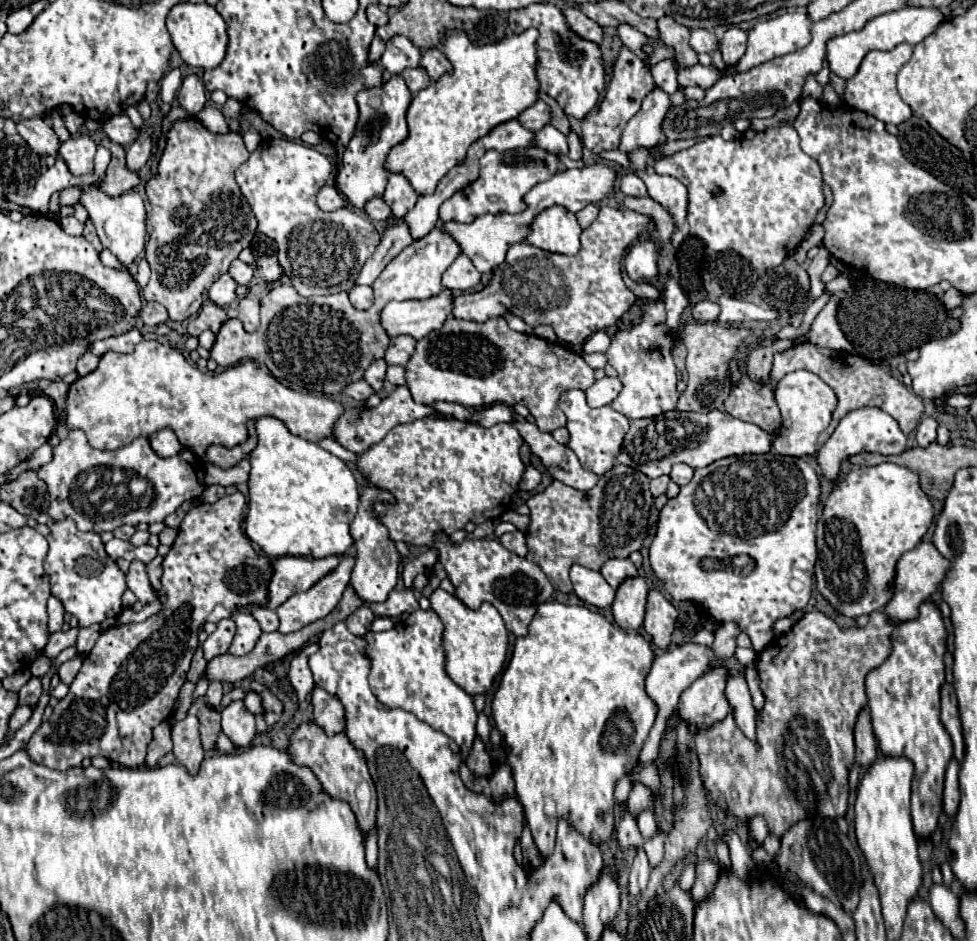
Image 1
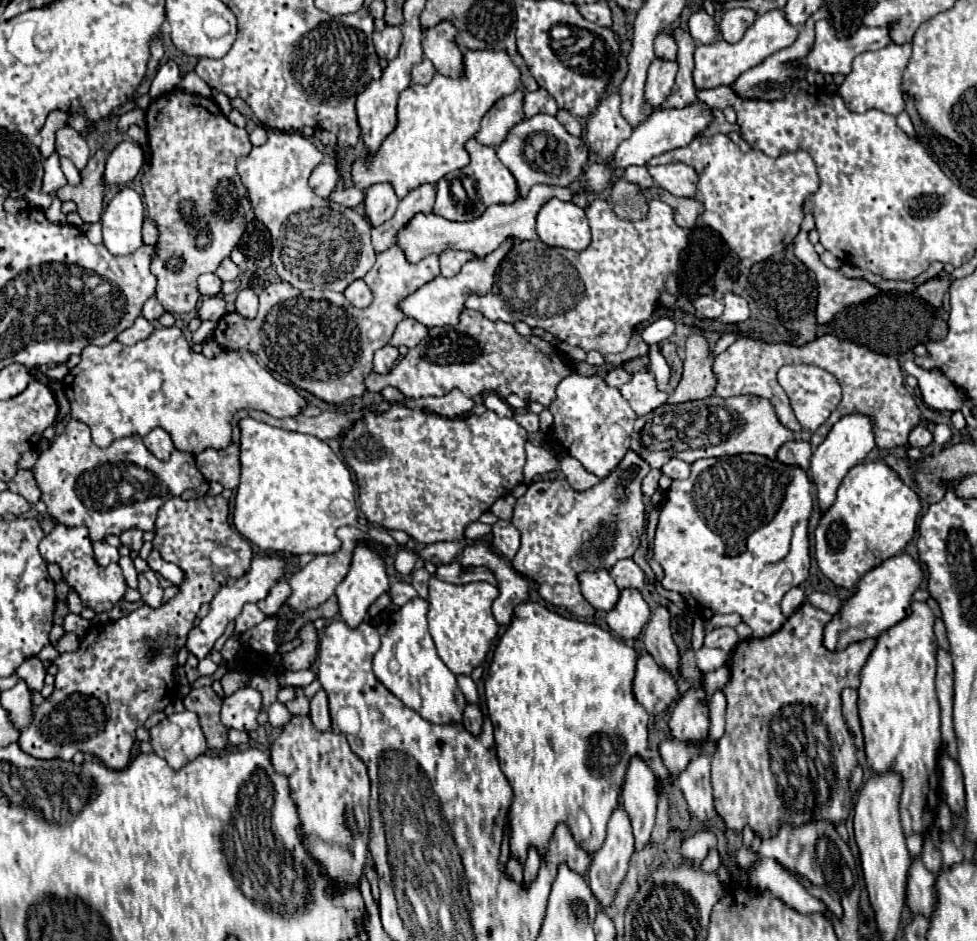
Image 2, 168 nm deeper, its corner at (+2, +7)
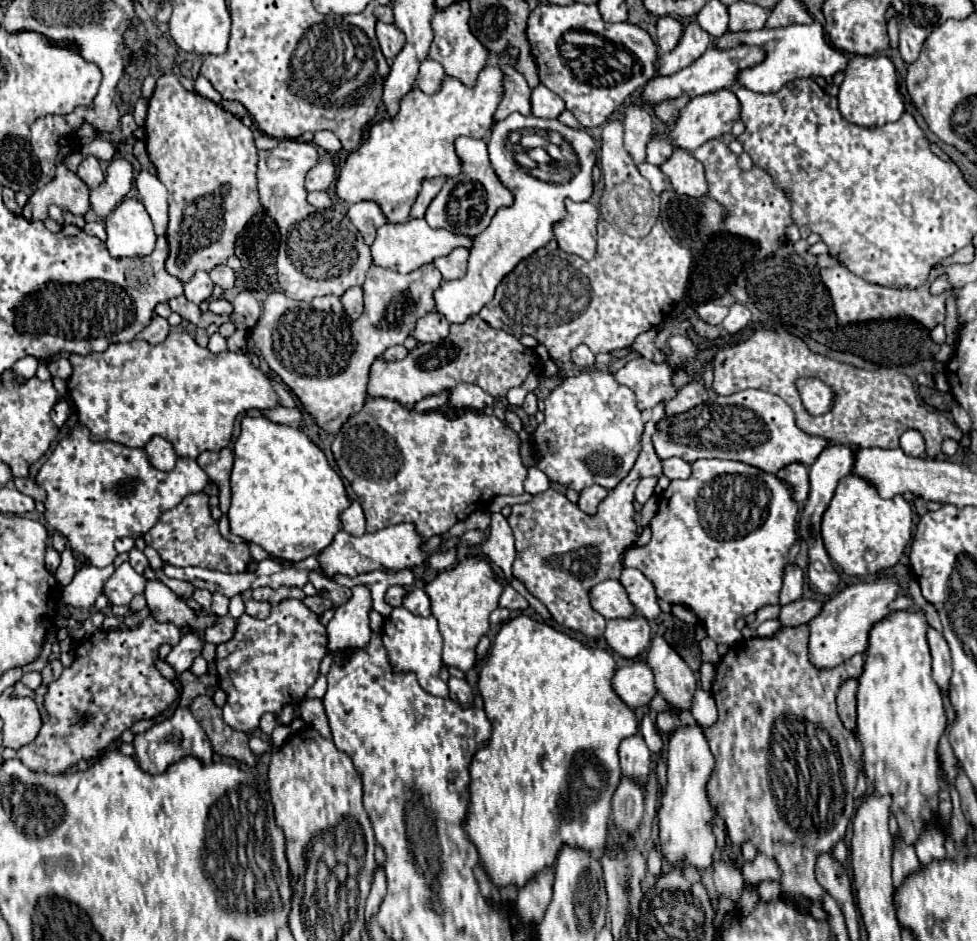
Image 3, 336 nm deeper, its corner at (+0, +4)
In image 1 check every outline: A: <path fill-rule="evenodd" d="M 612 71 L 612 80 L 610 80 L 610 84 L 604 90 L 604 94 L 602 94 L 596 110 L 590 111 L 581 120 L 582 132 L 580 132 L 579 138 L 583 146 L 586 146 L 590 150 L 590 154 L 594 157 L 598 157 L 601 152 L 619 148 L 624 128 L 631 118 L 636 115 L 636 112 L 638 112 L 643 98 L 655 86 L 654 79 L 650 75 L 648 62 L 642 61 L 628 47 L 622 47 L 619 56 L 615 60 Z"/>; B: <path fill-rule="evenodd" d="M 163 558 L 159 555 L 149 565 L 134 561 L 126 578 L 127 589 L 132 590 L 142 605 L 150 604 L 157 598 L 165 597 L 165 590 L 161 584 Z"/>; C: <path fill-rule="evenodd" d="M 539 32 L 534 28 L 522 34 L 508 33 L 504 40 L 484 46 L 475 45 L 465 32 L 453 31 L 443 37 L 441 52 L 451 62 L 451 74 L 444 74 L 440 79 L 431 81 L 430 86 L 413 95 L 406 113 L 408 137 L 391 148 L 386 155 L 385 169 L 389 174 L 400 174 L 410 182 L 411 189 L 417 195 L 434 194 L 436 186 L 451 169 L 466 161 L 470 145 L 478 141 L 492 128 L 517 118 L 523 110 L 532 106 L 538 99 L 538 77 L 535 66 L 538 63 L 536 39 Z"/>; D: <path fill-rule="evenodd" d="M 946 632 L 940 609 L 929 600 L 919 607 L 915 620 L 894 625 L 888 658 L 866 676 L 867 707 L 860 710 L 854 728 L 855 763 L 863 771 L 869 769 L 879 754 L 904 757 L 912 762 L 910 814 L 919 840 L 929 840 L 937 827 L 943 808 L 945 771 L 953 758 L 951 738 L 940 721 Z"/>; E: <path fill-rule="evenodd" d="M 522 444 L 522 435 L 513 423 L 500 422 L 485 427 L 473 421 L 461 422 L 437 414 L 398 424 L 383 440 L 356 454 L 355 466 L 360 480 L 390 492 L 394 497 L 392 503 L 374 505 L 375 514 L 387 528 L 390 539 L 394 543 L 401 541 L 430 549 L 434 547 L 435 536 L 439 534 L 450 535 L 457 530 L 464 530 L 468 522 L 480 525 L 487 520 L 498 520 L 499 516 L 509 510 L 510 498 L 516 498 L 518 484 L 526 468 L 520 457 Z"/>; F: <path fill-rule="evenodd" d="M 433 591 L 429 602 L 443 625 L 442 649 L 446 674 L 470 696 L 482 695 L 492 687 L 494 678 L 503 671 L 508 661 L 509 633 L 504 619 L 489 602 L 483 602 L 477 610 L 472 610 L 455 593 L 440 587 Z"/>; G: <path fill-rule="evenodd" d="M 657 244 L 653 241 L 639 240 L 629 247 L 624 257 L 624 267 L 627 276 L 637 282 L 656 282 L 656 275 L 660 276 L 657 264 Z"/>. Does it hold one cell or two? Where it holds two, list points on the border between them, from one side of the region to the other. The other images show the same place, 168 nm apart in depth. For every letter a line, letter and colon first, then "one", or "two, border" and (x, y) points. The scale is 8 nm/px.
A: one
B: two, border (146, 565), (145, 569), (148, 579), (157, 591), (158, 596)
C: one
D: two, border (868, 707), (871, 729), (877, 744), (877, 750), (880, 753)
E: one
F: one
G: one

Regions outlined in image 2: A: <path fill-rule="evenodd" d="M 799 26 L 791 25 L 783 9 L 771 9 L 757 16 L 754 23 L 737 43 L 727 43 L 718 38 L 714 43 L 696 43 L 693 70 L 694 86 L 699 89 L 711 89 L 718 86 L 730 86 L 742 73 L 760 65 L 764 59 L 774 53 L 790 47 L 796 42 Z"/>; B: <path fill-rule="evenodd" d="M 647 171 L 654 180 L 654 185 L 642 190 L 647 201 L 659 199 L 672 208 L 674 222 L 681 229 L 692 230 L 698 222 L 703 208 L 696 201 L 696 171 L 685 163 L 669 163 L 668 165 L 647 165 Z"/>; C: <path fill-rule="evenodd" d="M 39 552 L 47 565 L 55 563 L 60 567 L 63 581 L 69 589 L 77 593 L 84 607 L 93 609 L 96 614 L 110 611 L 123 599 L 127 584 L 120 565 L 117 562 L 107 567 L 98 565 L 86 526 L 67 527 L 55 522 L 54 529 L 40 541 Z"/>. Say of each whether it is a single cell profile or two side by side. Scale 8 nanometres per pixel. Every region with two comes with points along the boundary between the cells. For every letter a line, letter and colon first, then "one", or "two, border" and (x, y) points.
A: one
B: two, border (655, 183), (657, 186), (677, 196), (694, 198)
C: one

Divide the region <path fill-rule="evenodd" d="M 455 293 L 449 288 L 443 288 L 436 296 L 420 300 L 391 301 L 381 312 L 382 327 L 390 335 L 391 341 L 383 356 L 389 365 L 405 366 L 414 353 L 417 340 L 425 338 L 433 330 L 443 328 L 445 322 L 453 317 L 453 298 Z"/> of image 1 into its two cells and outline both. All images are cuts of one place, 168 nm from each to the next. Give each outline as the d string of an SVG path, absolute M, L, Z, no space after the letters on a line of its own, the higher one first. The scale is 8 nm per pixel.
M443 288L431 298L388 302L381 312L382 327L390 337L408 334L421 340L453 317L455 295Z
M408 334L391 337L388 349L383 356L389 365L405 366L414 353L417 340Z

